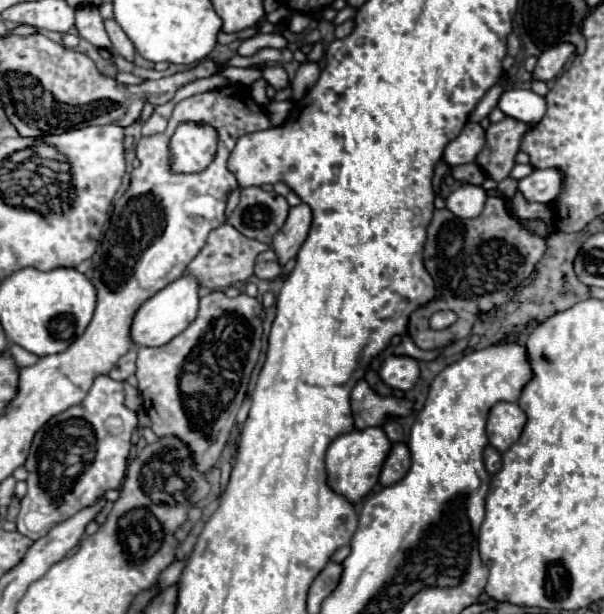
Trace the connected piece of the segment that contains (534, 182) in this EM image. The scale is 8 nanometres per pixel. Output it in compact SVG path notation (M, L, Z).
M557 168L533 170L529 176L517 182L517 190L527 202L549 204L557 198L561 186L561 172Z

